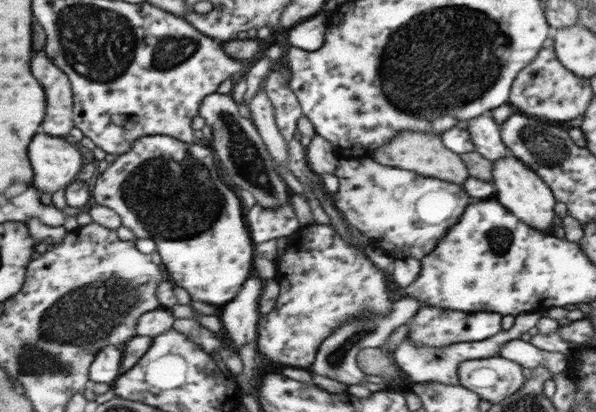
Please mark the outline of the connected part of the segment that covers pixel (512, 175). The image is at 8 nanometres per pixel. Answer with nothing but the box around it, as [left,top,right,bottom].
[492,156,556,231]

